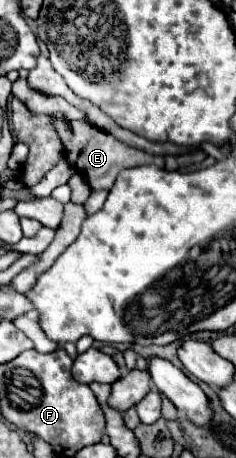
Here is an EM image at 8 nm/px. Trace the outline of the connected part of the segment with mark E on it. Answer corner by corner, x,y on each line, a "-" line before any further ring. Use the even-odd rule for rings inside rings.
53,119
53,127
57,131
57,135
61,137
61,143
65,147
65,157
67,161
87,179
87,183
91,185
91,191
109,191
115,183
115,177
121,169
127,167
139,167
139,165
157,165
157,167
165,167
165,159
163,157
155,157
149,155
141,149
133,149
127,147
125,143
113,139
109,133
101,131
99,127
93,127
87,121
59,121

